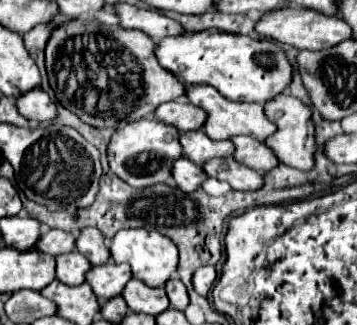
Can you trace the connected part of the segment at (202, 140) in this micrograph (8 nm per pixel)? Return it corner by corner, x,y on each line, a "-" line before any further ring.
202,130
182,132
180,144
182,144
182,150
184,150
184,158
196,162
196,166
202,166
202,162
206,162
208,158
232,156
232,150
234,150
230,140
216,142
216,140
208,138

